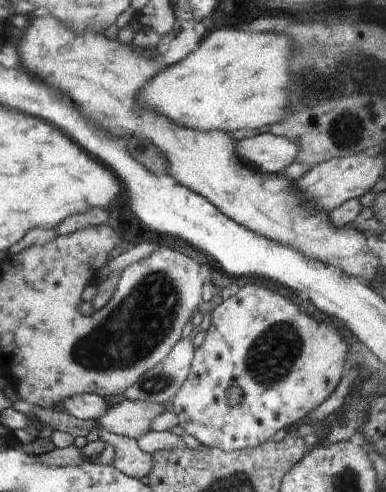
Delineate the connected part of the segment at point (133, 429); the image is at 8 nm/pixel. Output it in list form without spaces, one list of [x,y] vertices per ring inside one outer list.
[[[125,398],[120,403],[110,406],[110,411],[97,419],[98,425],[110,433],[117,433],[135,440],[148,433],[150,421],[158,415],[166,413],[164,405],[152,401],[129,400]]]

